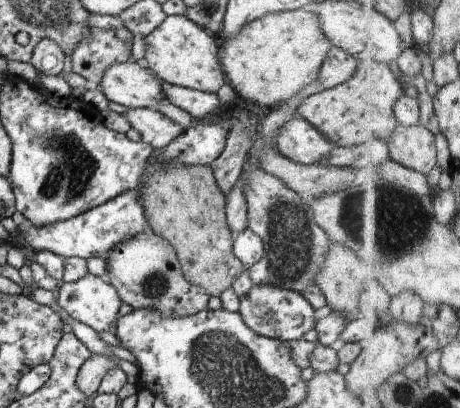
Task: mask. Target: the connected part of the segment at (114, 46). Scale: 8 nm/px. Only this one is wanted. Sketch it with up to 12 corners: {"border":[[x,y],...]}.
{"border":[[125,27],[95,29],[71,54],[72,71],[99,87],[104,72],[131,60]]}

